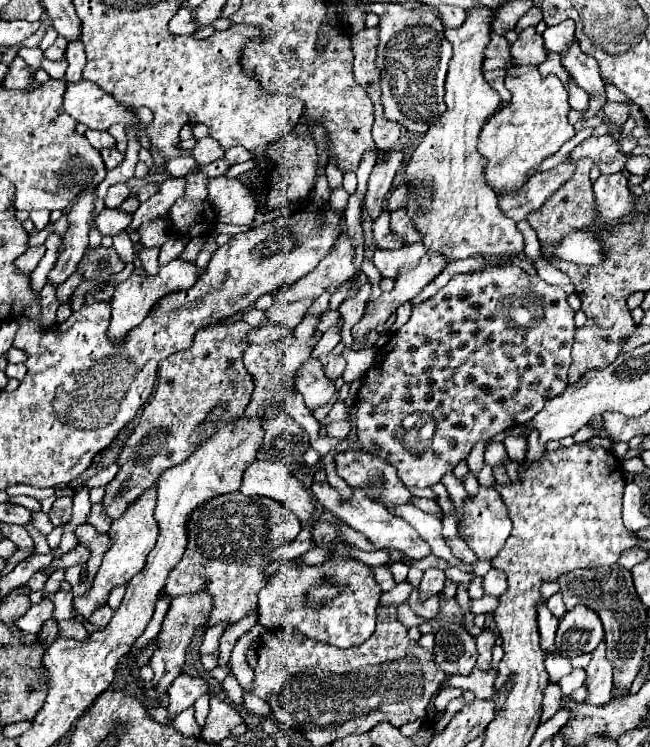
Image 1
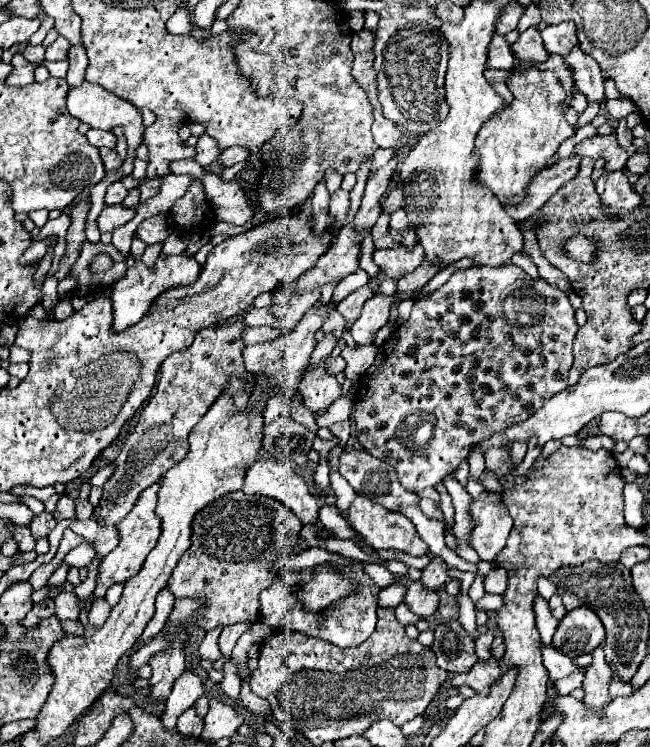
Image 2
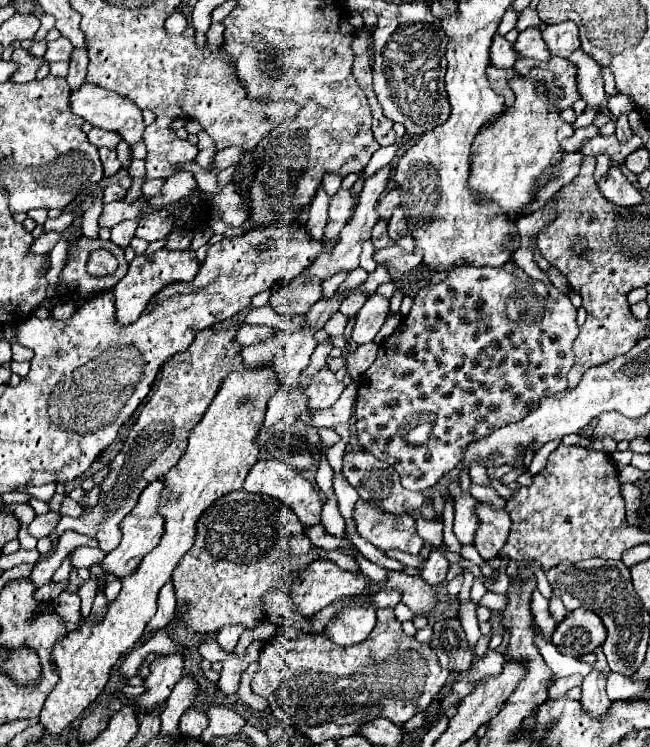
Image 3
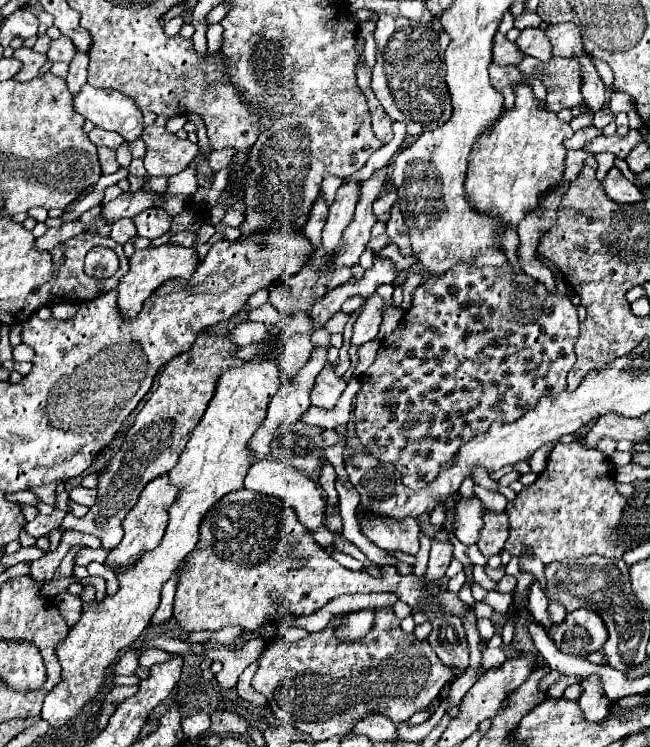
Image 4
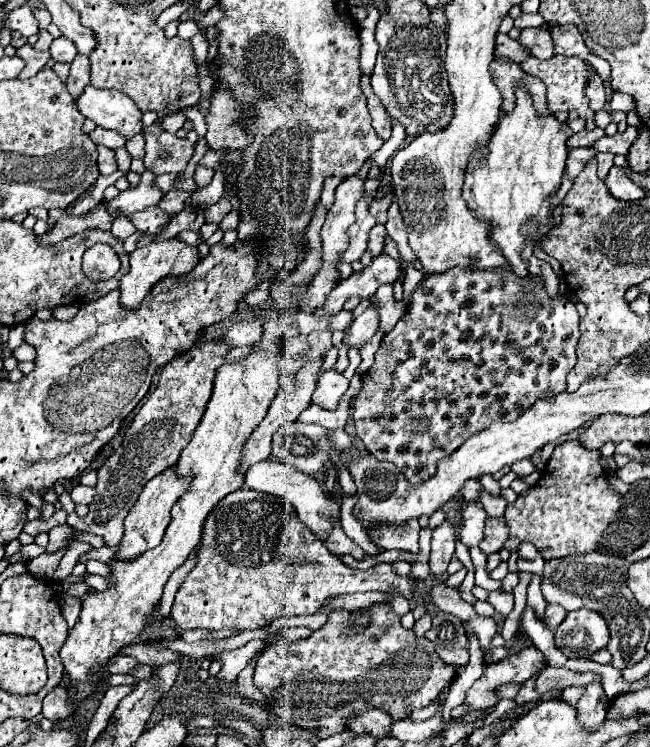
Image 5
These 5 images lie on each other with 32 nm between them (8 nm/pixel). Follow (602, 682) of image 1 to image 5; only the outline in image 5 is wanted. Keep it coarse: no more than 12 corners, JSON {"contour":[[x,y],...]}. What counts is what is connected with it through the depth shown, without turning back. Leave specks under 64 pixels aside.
{"contour":[[602,684],[586,686],[576,706],[578,724],[596,730],[606,718]]}

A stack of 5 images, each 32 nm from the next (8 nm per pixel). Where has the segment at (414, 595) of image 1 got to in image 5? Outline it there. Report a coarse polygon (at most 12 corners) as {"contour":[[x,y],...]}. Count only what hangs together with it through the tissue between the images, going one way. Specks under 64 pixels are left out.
{"contour":[[286,500],[208,514],[178,628],[254,630],[328,596],[414,598],[390,564],[344,566]]}

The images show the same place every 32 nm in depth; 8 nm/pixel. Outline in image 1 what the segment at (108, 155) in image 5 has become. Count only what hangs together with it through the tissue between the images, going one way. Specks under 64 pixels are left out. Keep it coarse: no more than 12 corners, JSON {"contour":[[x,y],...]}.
{"contour":[[116,148],[100,150],[108,170],[116,168],[124,156]]}

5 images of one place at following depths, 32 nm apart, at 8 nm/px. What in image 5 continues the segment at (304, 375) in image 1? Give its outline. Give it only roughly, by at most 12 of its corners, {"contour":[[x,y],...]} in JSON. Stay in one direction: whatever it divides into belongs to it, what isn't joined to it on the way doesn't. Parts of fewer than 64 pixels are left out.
{"contour":[[328,370],[320,376],[312,402],[336,410],[350,380]]}

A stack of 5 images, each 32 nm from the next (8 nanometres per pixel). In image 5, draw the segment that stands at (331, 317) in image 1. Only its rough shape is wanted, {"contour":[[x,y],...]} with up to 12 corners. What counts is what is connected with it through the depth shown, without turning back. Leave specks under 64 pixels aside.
{"contour":[[340,310],[334,316],[330,331],[344,331],[354,312]]}

